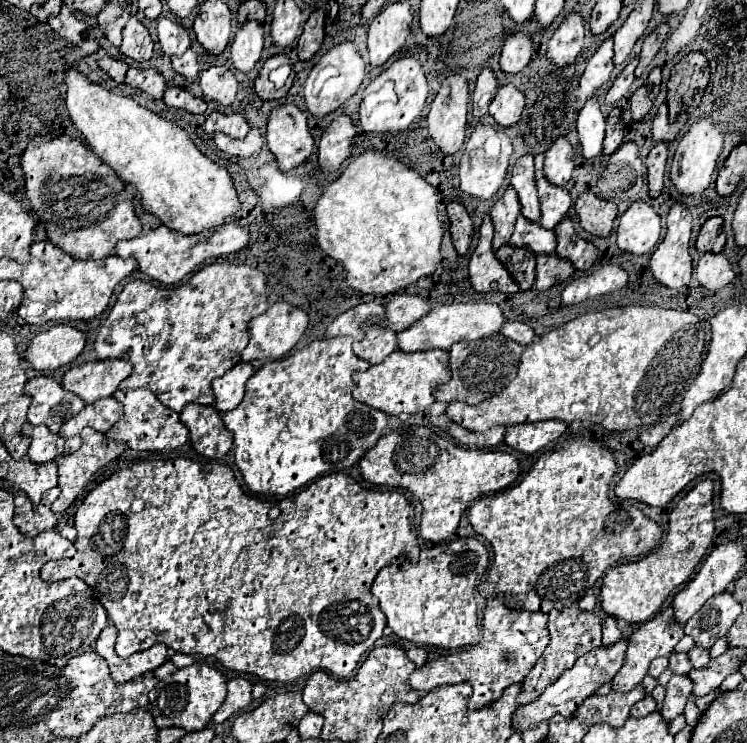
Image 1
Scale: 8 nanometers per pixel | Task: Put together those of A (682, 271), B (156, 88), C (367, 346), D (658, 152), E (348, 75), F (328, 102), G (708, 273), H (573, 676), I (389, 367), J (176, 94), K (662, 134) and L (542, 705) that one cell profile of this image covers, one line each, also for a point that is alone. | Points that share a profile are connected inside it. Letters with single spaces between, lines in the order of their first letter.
A
B
C
D
E F
G
H L
I
J
K

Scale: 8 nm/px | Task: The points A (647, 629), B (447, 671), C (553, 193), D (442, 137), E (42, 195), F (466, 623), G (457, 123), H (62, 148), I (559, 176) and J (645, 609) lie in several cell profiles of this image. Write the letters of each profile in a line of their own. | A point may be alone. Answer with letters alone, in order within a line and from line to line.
A
B
C
D G
E H
F
I
J

